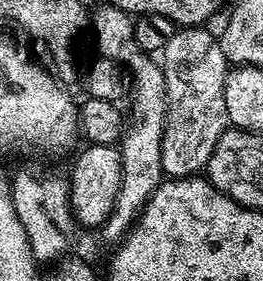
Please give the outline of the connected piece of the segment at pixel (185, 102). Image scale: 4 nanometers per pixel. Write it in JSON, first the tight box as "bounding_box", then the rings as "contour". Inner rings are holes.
{"bounding_box":[160,26,229,178],"contour":[[[202,26],[178,28],[161,52],[164,73],[165,117],[163,141],[160,145],[160,165],[168,178],[190,178],[204,170],[214,152],[219,137],[228,128],[226,117],[225,77],[229,64],[223,55],[221,42]]]}

